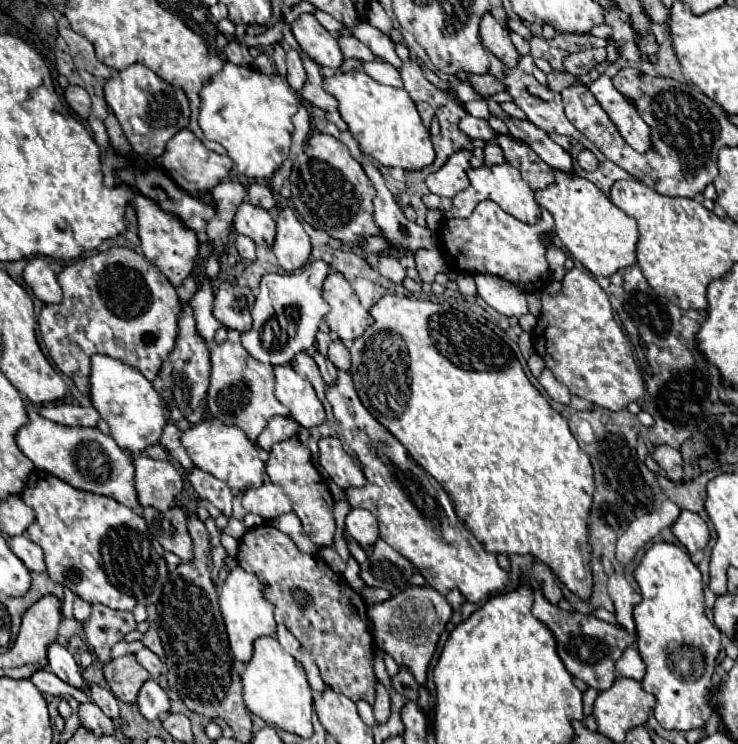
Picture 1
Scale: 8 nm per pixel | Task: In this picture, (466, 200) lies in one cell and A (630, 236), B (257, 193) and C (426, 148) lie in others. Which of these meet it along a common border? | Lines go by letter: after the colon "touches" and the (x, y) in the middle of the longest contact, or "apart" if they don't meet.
A: touches (537, 202)
B: apart
C: apart

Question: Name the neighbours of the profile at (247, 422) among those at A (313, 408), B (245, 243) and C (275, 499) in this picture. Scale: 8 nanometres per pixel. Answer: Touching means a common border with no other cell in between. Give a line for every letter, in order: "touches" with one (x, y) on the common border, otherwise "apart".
A: touches (275, 395)
B: apart
C: apart

